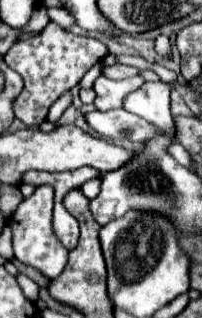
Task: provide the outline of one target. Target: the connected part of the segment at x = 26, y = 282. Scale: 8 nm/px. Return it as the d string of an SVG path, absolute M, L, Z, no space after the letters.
M18 274L16 276L16 280L18 280L18 284L20 284L20 288L22 288L22 292L24 292L24 296L26 298L38 298L38 284L36 282L32 282L28 276L24 276L24 274Z

